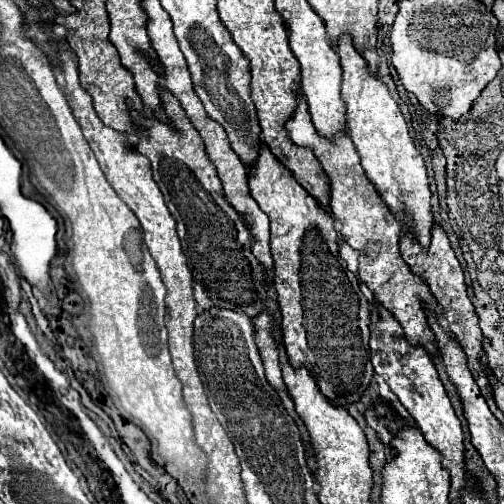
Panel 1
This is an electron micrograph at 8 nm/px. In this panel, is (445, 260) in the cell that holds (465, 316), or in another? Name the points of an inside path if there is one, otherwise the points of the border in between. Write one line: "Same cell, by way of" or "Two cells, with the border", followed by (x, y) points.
Same cell, by way of (462, 290), (448, 279)

